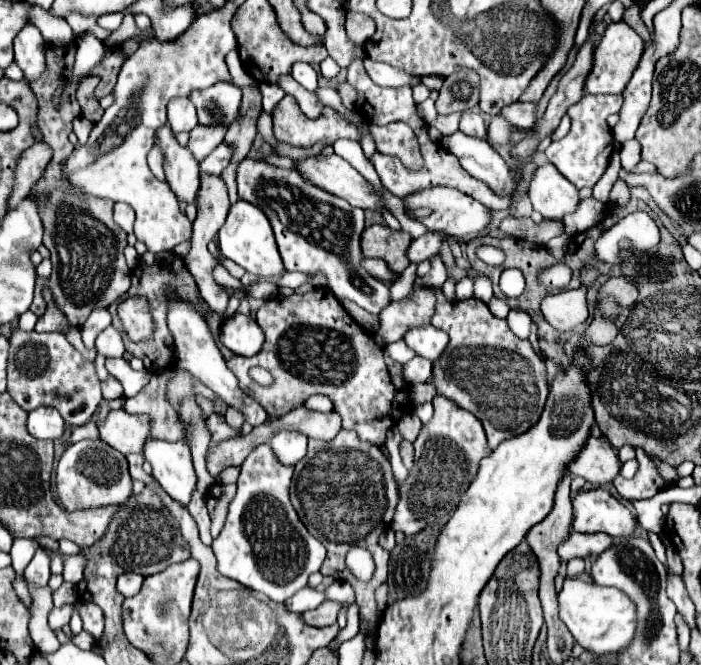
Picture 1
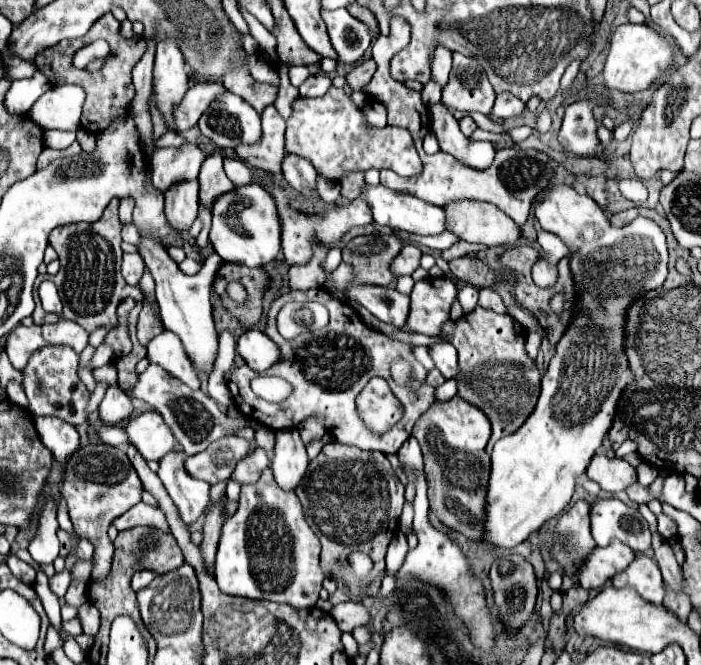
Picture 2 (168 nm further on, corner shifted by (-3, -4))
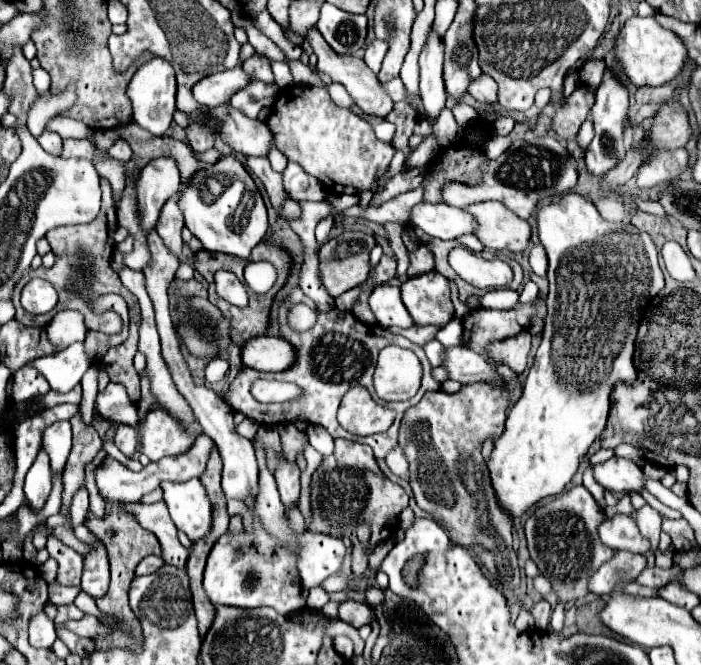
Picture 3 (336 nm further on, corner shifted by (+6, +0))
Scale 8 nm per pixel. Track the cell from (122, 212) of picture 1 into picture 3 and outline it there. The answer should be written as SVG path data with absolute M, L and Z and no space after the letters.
M108 159L108 161L102 161L102 163L96 163L96 171L100 173L100 177L106 177L112 183L114 195L124 189L126 175L124 175L124 163L122 161Z

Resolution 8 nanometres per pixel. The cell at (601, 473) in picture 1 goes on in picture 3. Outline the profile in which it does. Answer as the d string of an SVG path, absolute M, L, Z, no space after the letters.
M612 457L606 463L594 465L594 477L596 481L612 491L612 493L620 493L620 491L642 491L644 489L644 475L642 469L630 461L630 459L622 459L622 457Z

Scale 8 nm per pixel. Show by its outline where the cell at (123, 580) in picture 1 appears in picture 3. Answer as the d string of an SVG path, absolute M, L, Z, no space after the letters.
M148 555L144 557L138 567L136 567L136 575L150 575L154 573L156 569L160 569L164 565L164 559L162 557L156 557L156 555Z

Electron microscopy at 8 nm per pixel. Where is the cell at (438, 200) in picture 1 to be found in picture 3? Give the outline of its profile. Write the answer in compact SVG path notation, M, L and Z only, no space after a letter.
M500 201L474 203L466 211L470 211L476 221L480 221L476 237L484 243L486 249L524 253L524 249L528 247L532 235L530 223L520 219Z

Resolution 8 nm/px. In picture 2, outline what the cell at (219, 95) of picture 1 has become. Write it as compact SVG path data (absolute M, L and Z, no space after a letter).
M231 91L221 93L201 115L199 129L221 149L233 149L239 143L253 143L261 137L261 119L257 111Z

